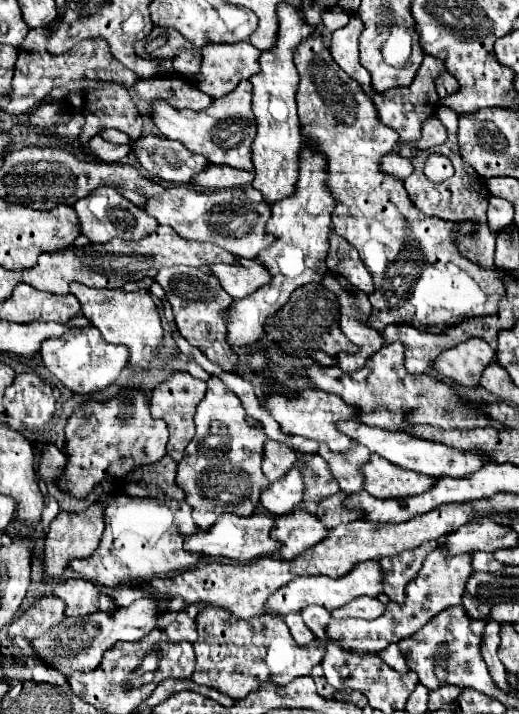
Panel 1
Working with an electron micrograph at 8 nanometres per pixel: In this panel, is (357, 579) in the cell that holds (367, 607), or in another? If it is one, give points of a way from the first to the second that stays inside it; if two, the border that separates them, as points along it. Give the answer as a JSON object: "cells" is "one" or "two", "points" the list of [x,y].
{"cells":"two","points":[[331,612],[333,612],[335,609],[344,608],[345,605],[348,605],[351,601],[354,601],[356,600],[356,598],[362,596],[377,598]]}

